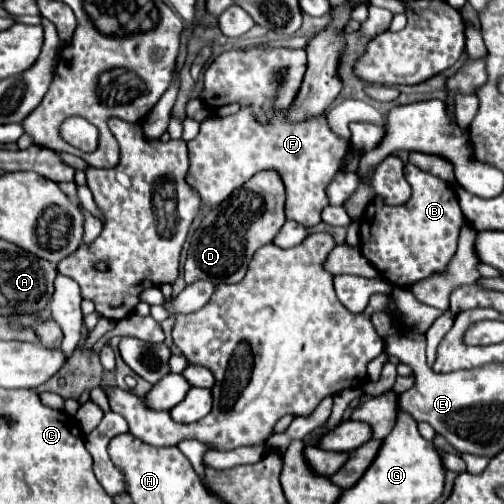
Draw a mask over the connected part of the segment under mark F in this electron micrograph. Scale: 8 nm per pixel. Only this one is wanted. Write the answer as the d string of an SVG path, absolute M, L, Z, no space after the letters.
M240 107L234 115L210 117L200 123L198 137L188 141L188 183L198 189L206 205L216 207L258 171L270 169L280 175L286 187L286 219L306 227L314 227L322 221L320 213L328 205L326 187L340 171L352 145L330 131L326 113L304 121L290 121L288 111L290 107L274 111L266 125L254 117L252 107Z

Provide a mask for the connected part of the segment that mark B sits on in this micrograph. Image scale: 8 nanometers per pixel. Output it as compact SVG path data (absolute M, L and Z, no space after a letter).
M412 163L404 165L404 177L412 187L408 203L394 207L376 198L365 209L368 218L360 223L362 255L394 287L412 287L436 273L444 273L456 253L460 229L466 225L452 185Z

